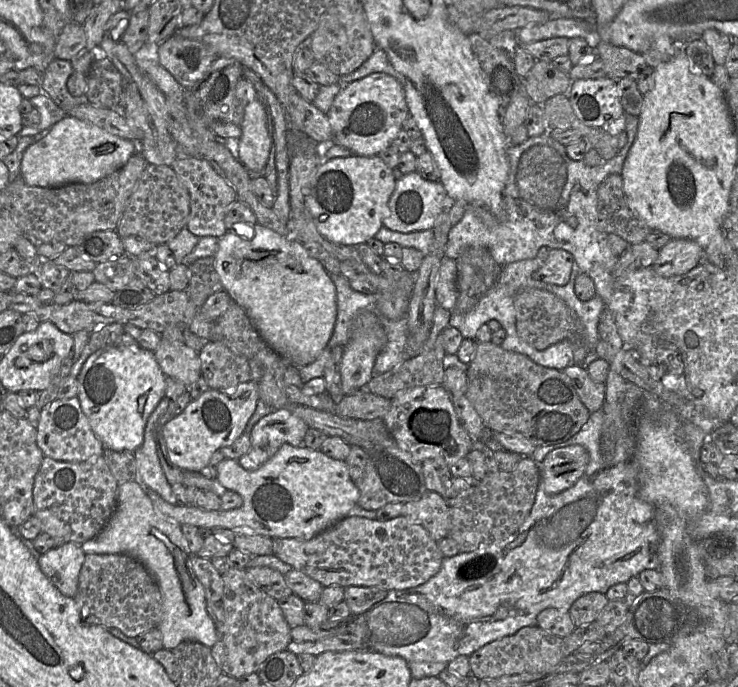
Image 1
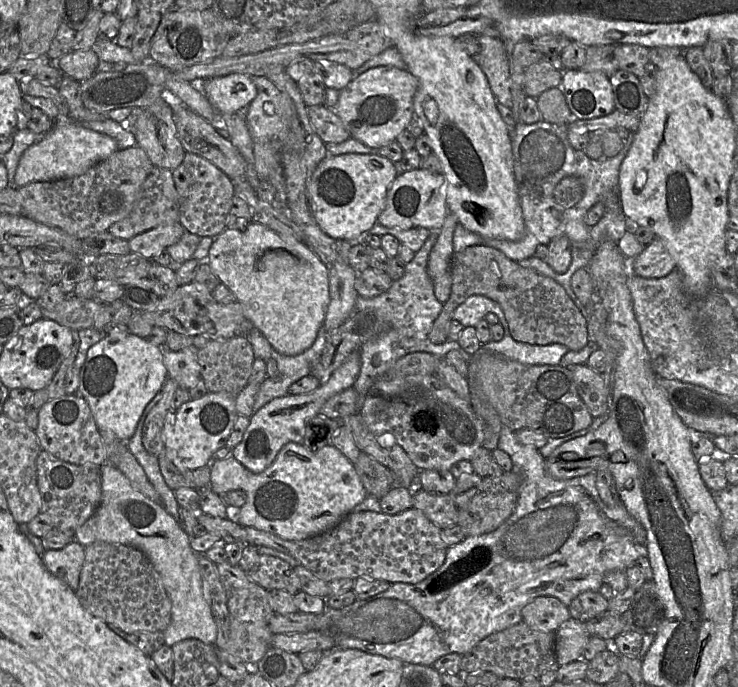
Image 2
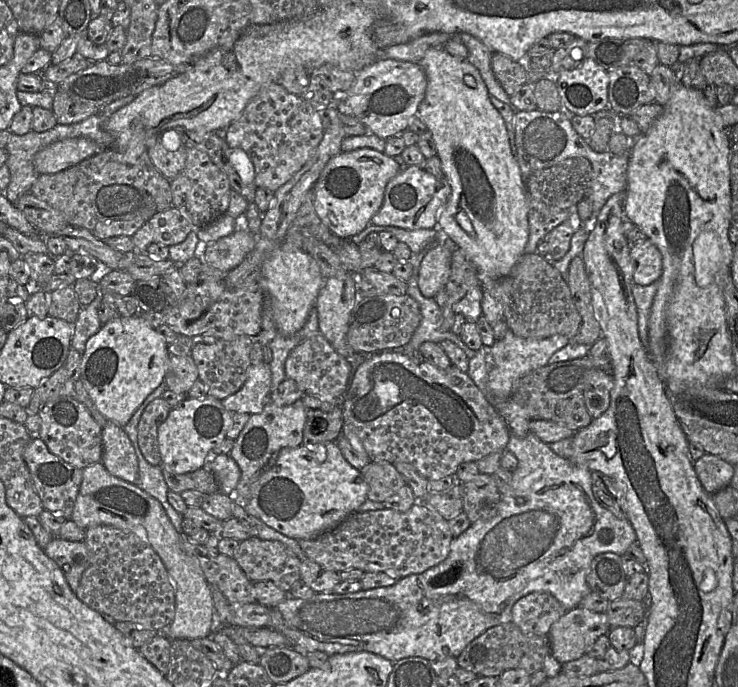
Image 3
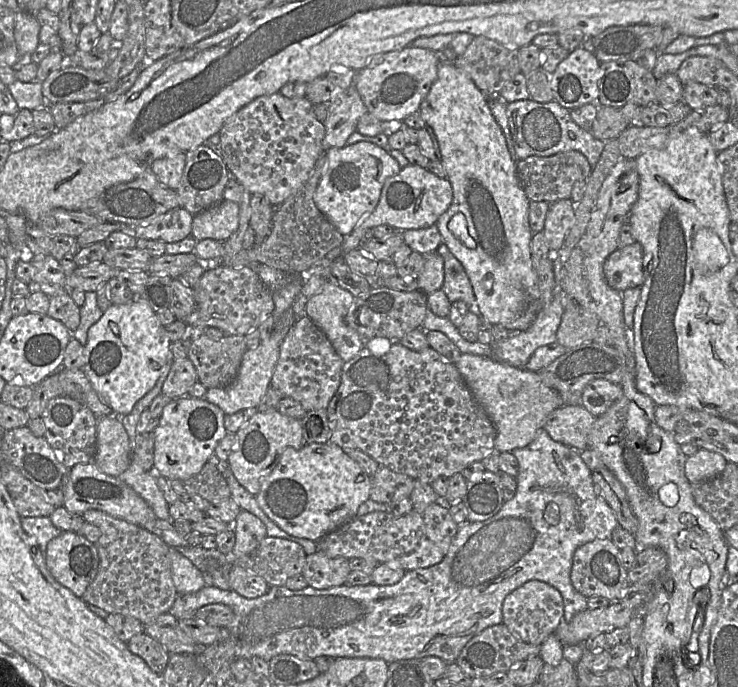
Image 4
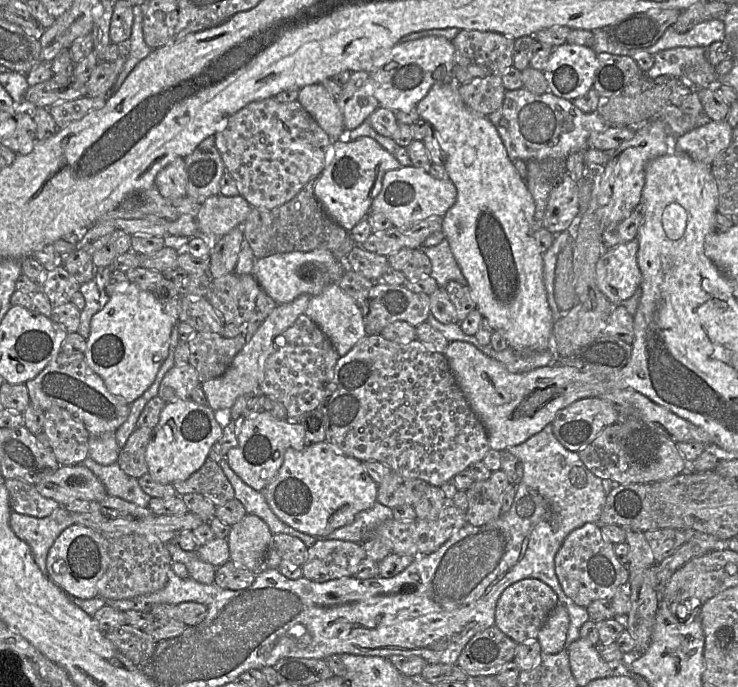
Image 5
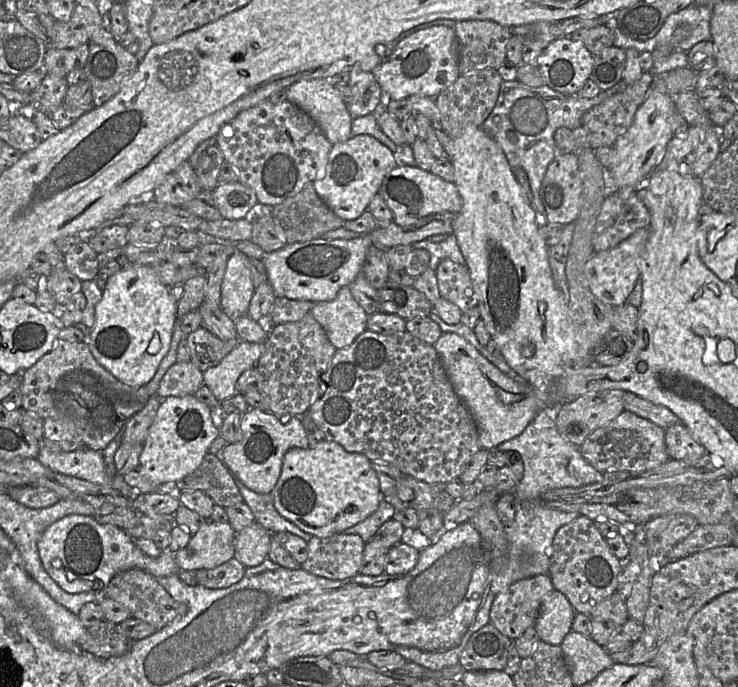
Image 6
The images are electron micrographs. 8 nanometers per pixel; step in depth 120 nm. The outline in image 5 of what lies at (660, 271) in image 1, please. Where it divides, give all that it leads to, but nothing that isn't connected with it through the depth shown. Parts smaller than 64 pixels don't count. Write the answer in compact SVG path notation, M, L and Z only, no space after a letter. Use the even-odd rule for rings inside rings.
M635 238L605 249L596 263L596 284L613 306L622 304L641 286L642 274L637 253L638 241Z

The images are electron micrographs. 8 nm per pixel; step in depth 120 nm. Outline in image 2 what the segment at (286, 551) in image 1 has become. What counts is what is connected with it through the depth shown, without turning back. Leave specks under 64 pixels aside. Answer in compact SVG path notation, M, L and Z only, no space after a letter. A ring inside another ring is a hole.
M414 507L396 515L352 512L333 529L304 540L286 540L254 527L244 528L248 545L263 545L291 555L326 582L362 576L391 584L416 584L444 563L448 549L441 537L442 530Z

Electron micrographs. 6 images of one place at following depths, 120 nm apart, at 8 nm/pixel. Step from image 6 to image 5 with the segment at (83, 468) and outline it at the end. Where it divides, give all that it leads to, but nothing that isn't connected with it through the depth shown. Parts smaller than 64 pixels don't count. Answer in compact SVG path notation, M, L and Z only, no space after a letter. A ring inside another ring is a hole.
M87 457L82 464L103 483L108 495L117 496L141 507L148 507L151 496L143 491L138 479L127 475L117 462L101 465L91 457Z

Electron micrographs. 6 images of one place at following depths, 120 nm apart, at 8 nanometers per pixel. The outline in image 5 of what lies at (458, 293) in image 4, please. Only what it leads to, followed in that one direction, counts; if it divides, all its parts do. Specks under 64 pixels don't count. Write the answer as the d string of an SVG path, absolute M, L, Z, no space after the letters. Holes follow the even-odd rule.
M446 238L436 246L421 246L420 249L431 261L432 270L430 276L436 280L439 288L444 289L450 281L467 284L467 280L456 262Z

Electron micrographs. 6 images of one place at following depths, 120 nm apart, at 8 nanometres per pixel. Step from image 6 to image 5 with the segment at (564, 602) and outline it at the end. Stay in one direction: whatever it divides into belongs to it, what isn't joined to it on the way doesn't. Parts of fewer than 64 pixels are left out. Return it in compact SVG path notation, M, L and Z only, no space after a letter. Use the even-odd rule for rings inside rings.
M558 603L538 635L543 653L556 654L565 648L569 625L568 610L565 605Z

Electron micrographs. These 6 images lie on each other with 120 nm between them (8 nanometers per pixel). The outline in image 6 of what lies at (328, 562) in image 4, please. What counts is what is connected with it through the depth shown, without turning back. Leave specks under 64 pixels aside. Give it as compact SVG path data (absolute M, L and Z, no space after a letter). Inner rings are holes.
M339 532L326 538L312 536L308 543L308 557L301 570L328 580L345 580L359 574L365 542L357 534Z

